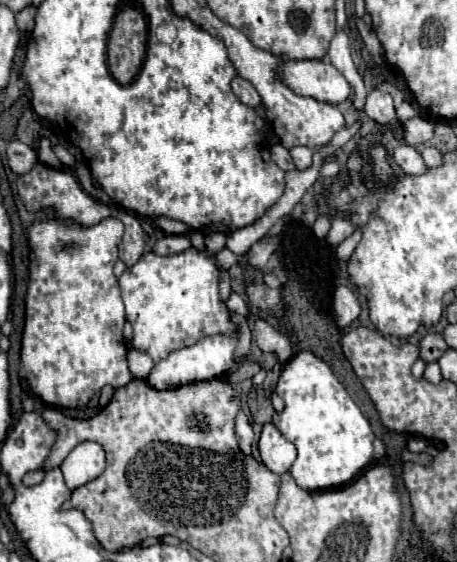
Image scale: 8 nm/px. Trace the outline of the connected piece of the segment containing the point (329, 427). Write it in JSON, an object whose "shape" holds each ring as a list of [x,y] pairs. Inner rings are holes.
{"shape":[[[298,352],[284,364],[276,394],[284,400],[286,410],[274,414],[276,428],[296,446],[298,458],[290,468],[296,484],[306,490],[336,488],[360,474],[372,462],[374,434],[370,422],[336,380],[332,370],[312,352]]]}

